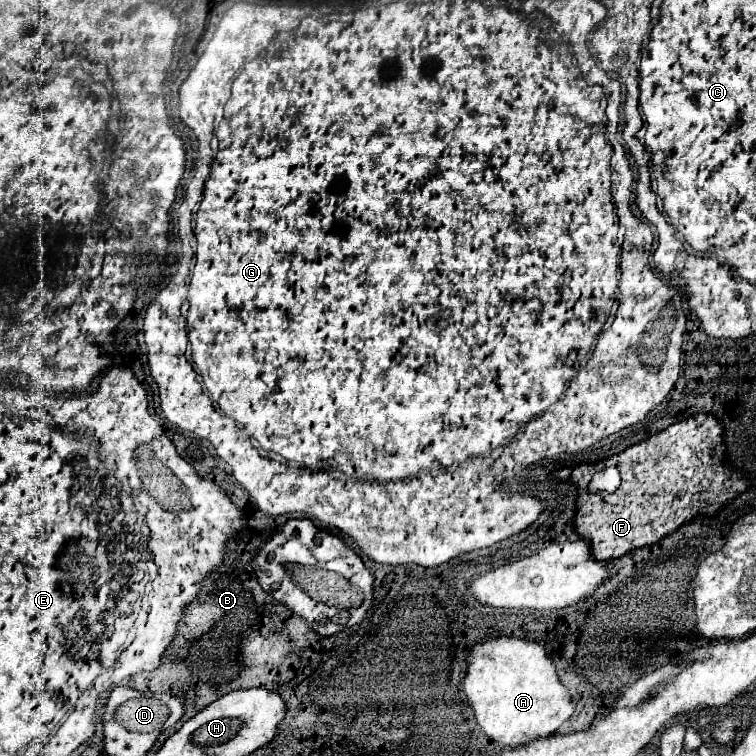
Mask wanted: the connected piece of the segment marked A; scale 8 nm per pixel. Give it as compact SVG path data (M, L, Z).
M515 636L489 638L473 644L467 650L465 662L467 672L463 692L481 730L493 742L503 746L521 746L535 738L551 736L575 712L571 694L557 680L555 664L537 642L527 642Z

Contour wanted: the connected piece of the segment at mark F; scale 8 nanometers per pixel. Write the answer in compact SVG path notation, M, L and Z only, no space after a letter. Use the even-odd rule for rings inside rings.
M697 414L623 450L621 460L617 462L621 484L615 492L587 490L591 472L603 472L615 458L575 468L567 480L577 490L573 530L579 538L589 540L593 558L611 560L657 542L699 514L717 514L749 486L749 480L743 474L737 474L731 468L725 472L721 462L723 450L721 424L717 418L711 414Z

